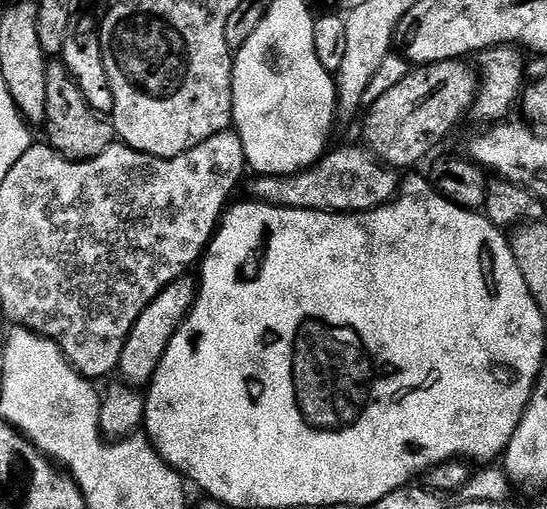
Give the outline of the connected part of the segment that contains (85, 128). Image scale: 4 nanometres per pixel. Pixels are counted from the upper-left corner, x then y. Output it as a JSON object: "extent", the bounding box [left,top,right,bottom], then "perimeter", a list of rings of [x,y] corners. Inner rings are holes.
{"extent":[45,61,116,161],"perimeter":[[[51,61],[47,64],[45,109],[47,110],[46,142],[67,159],[72,161],[96,159],[116,142],[114,122],[108,121],[91,108],[89,101],[85,101],[85,93],[81,93],[77,81],[68,73],[67,66],[61,61]]]}

